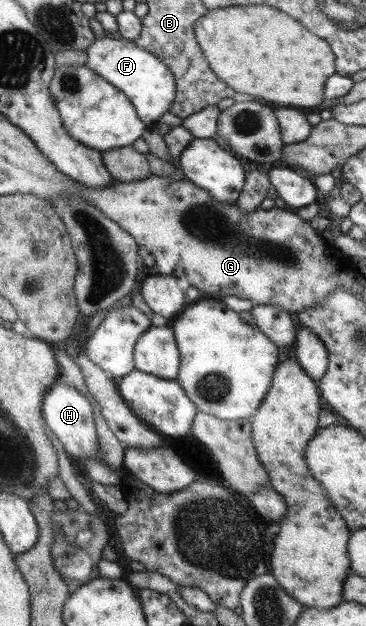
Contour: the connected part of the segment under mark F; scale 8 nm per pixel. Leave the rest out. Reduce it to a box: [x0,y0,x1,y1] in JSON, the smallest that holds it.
[84,37,175,126]

